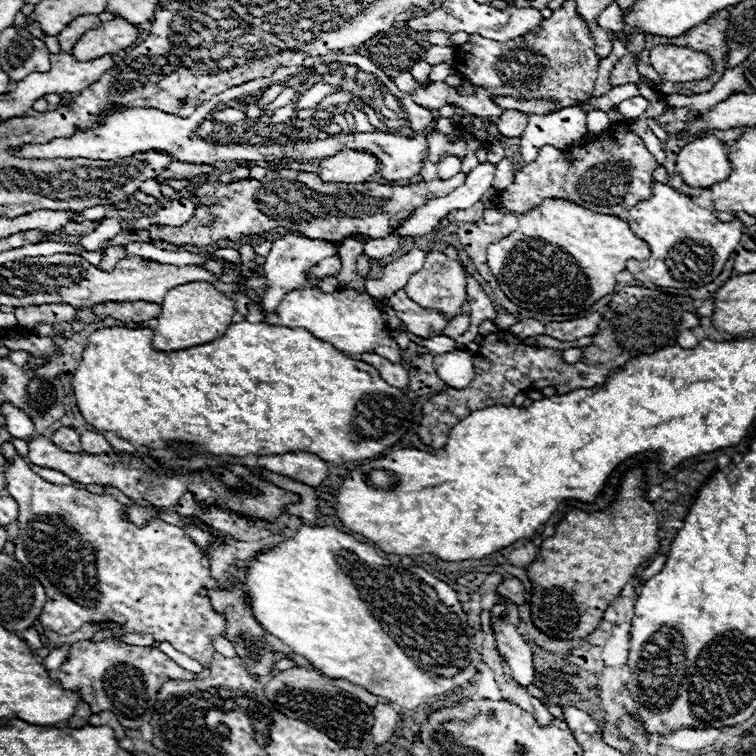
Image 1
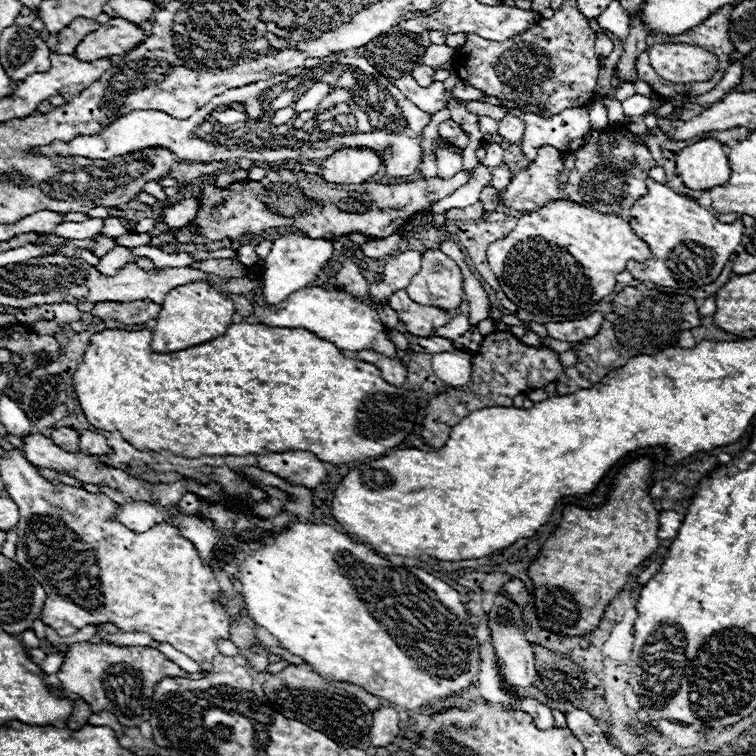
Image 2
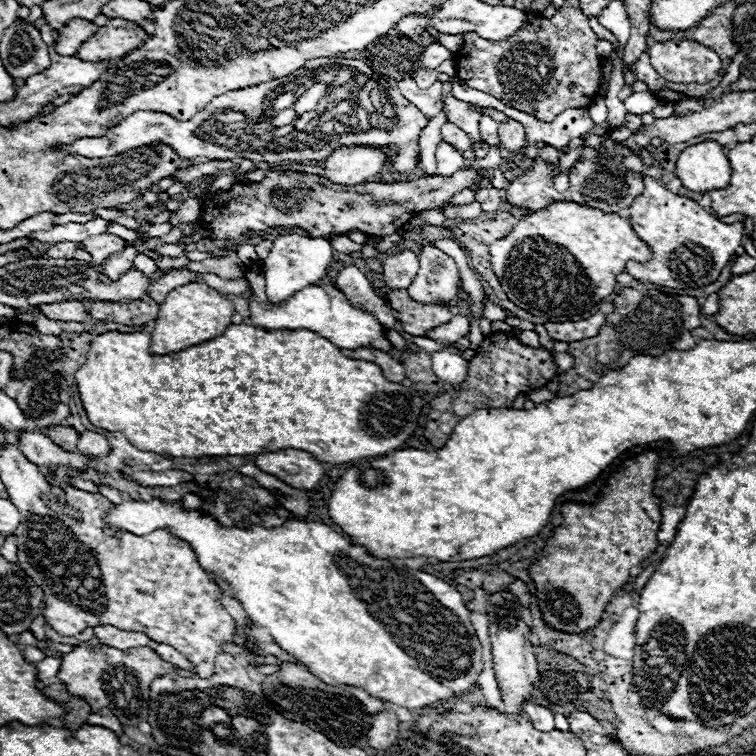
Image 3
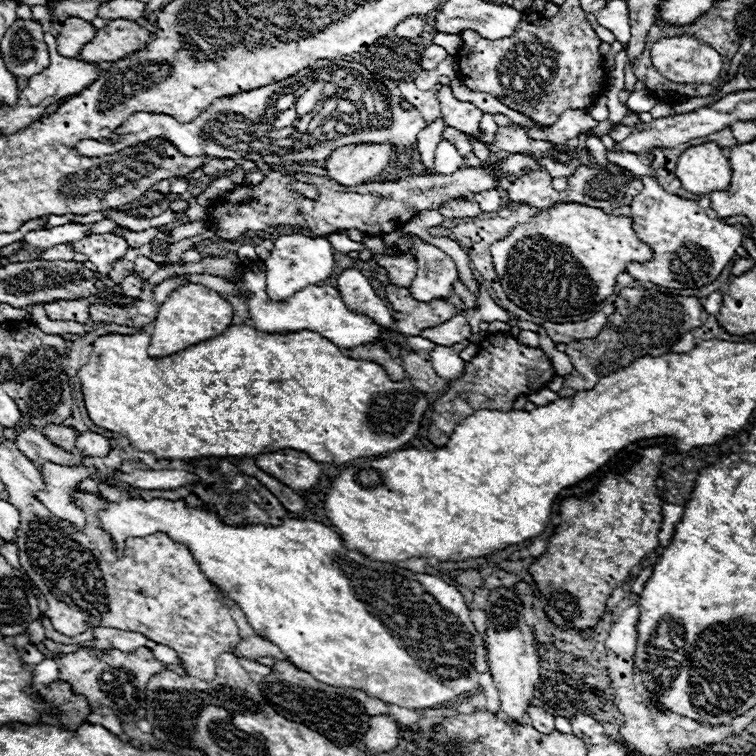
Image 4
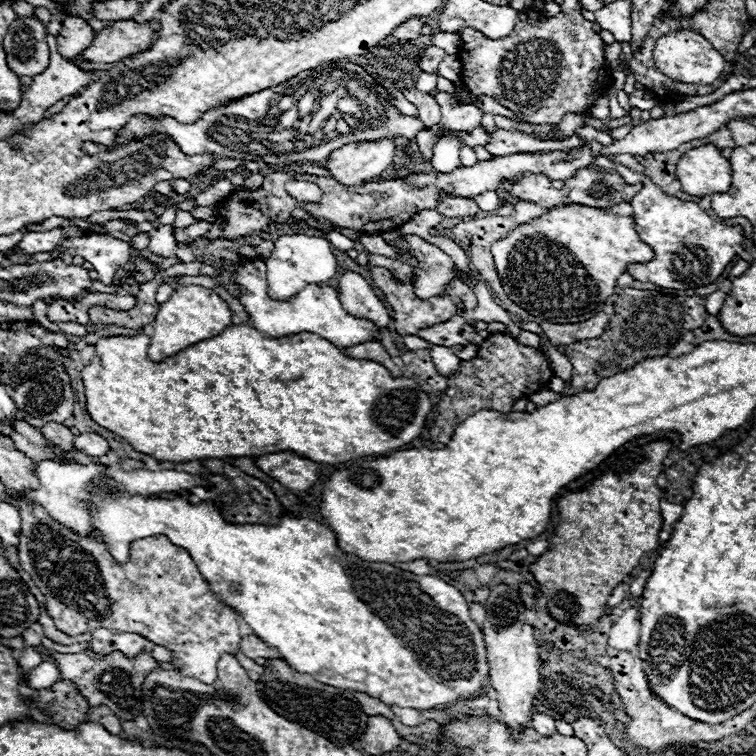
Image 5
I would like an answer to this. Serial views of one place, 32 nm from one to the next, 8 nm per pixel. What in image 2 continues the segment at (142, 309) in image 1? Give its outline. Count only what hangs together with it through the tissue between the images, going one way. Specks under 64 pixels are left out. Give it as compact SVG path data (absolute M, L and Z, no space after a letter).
M138 300L134 304L94 304L92 314L100 320L112 318L124 324L144 324L152 318L158 318L160 304L152 304L146 300Z

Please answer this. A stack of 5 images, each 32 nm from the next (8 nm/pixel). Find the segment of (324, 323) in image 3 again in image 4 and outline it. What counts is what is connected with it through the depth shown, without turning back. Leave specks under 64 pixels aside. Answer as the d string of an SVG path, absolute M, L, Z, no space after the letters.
M262 260L246 264L240 280L244 282L244 298L248 304L250 320L254 328L260 328L264 332L298 332L298 330L312 330L318 332L322 338L330 340L338 348L356 348L364 344L378 344L386 348L384 340L380 338L382 328L366 314L352 312L344 302L342 294L334 286L308 286L300 290L296 296L291 296L276 304L268 300L266 294L266 268Z

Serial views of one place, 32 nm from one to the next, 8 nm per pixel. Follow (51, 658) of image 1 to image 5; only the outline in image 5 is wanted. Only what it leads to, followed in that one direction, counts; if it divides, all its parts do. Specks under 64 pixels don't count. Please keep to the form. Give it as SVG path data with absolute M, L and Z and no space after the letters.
M44 660L42 664L38 664L32 672L30 672L30 688L50 688L56 680L58 680L60 672L56 668L54 662Z

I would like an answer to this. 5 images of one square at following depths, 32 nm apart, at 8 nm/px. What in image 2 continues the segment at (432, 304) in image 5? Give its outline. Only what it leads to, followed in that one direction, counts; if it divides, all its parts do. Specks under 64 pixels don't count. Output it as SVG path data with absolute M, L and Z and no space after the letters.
M398 290L388 298L388 306L398 312L398 318L404 322L406 332L422 338L430 338L438 328L448 324L450 314L440 312L438 308L424 308L408 298L406 290Z

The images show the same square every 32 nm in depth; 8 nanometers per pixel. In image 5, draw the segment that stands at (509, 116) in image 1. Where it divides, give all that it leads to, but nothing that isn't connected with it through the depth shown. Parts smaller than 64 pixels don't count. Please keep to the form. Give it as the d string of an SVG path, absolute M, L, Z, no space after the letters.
M498 128L492 134L490 144L486 144L486 150L494 156L508 156L516 152L550 152L550 150L567 151L580 146L581 140L578 135L566 140L556 142L554 140L536 140L524 132L510 132L504 128Z

